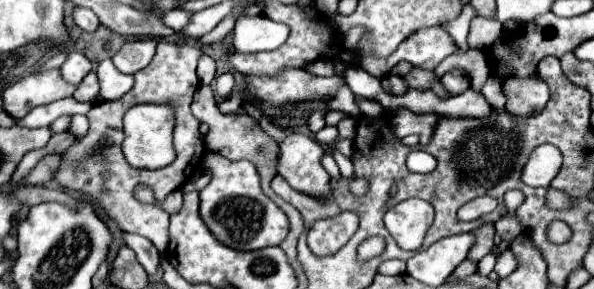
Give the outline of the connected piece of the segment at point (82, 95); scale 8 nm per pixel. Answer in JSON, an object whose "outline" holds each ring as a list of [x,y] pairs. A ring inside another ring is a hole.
{"outline":[[[91,71],[78,85],[73,97],[80,102],[91,102],[99,95],[99,81],[95,72]]]}

